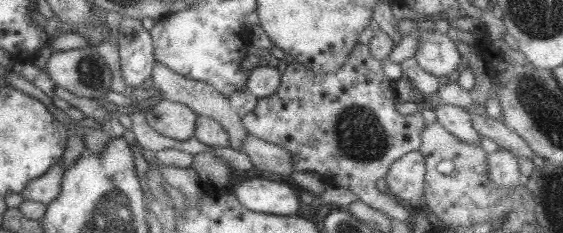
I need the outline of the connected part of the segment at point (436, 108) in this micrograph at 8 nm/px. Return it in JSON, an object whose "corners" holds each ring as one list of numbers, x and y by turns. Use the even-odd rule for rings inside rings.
{"corners":[[434,97,427,98,425,104,433,110,436,121,438,124,441,124,449,134,455,135,458,140,461,139,464,143,475,143,478,145,480,136,472,128,471,113,460,106,441,103]]}

